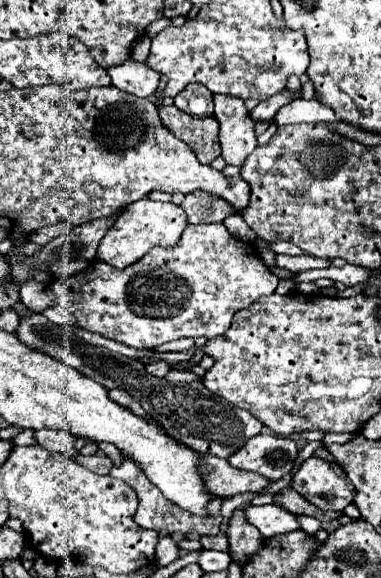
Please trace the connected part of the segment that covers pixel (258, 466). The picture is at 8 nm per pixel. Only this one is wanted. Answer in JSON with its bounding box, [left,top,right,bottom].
[228,435,296,481]

